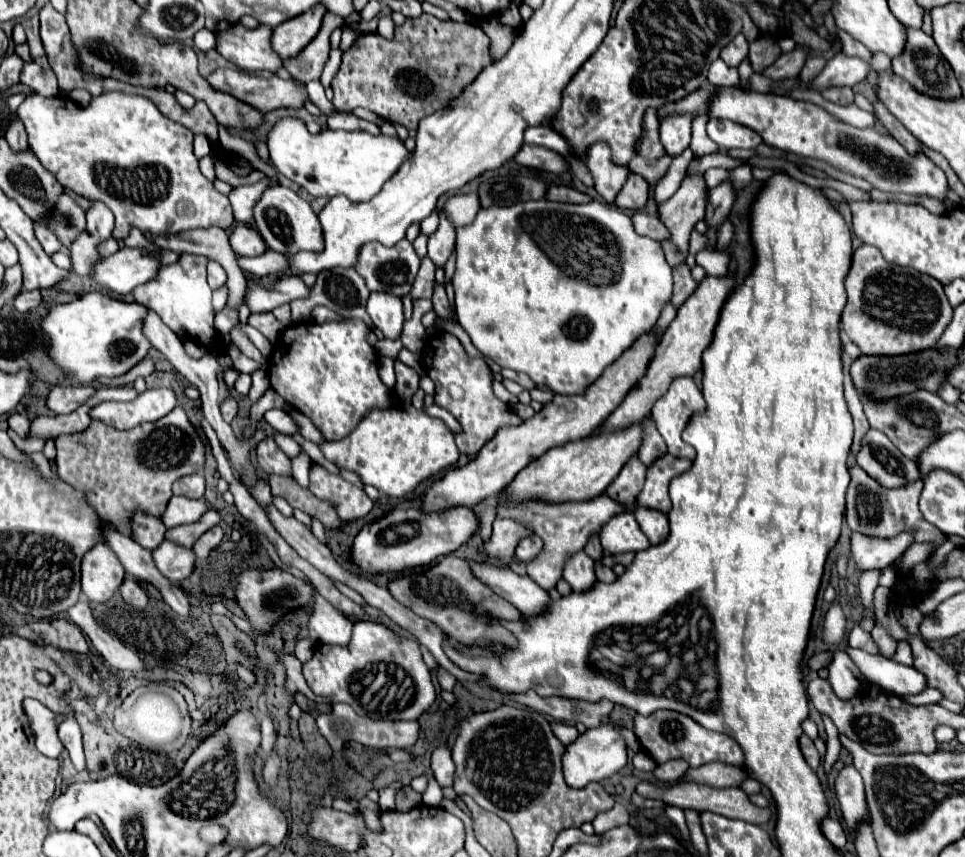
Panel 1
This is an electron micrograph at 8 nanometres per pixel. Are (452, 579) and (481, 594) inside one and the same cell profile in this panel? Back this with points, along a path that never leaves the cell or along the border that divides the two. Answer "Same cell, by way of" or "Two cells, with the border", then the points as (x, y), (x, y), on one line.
Same cell, by way of (466, 587)

